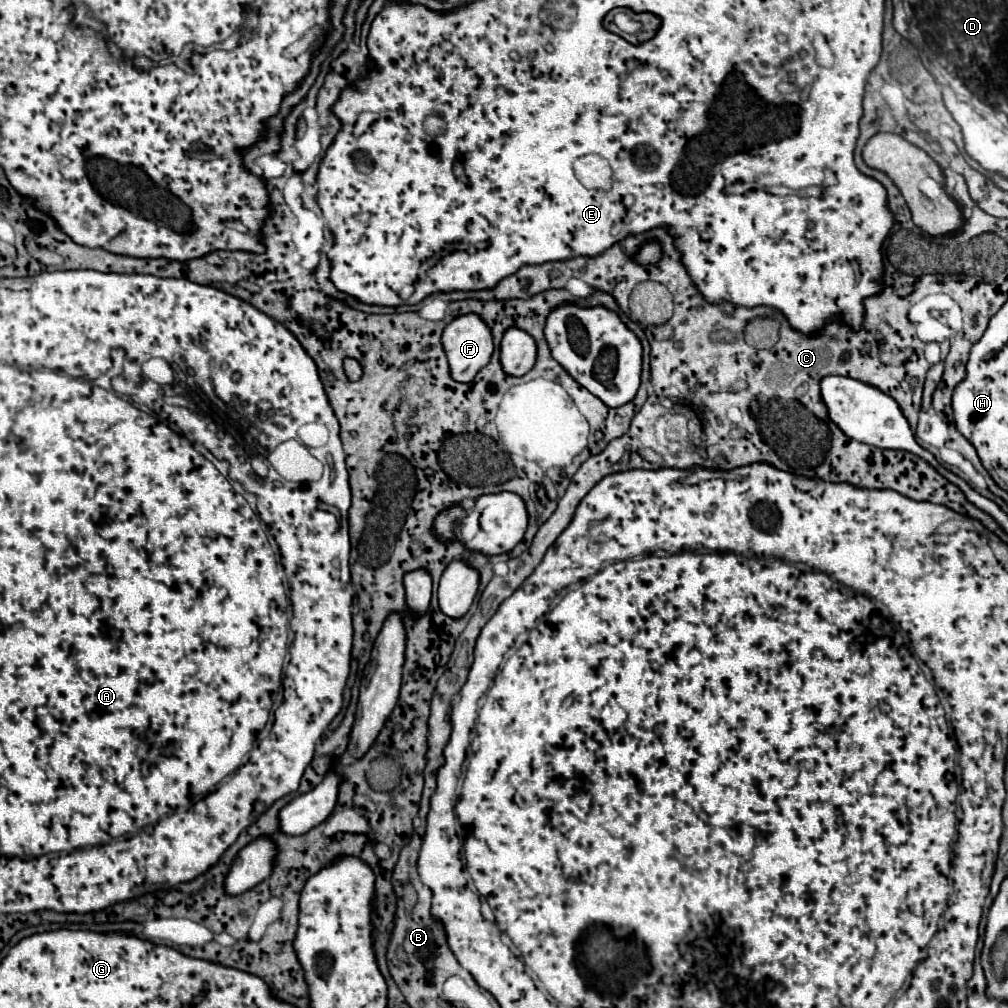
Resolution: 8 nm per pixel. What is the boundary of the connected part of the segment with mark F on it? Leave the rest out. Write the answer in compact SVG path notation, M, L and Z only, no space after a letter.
M462 315L450 321L442 333L442 345L448 357L450 377L460 383L474 381L494 351L490 329L478 315Z

